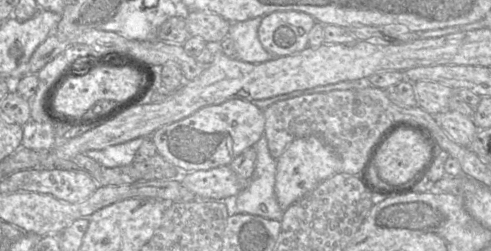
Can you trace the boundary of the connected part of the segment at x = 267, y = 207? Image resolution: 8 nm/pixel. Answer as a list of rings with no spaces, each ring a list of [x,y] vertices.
[[[264,135],[252,147],[257,154],[254,174],[247,182],[245,188],[235,198],[224,201],[228,208],[229,216],[251,214],[281,221],[285,210],[279,206],[275,195],[276,160],[269,153],[267,139]]]

